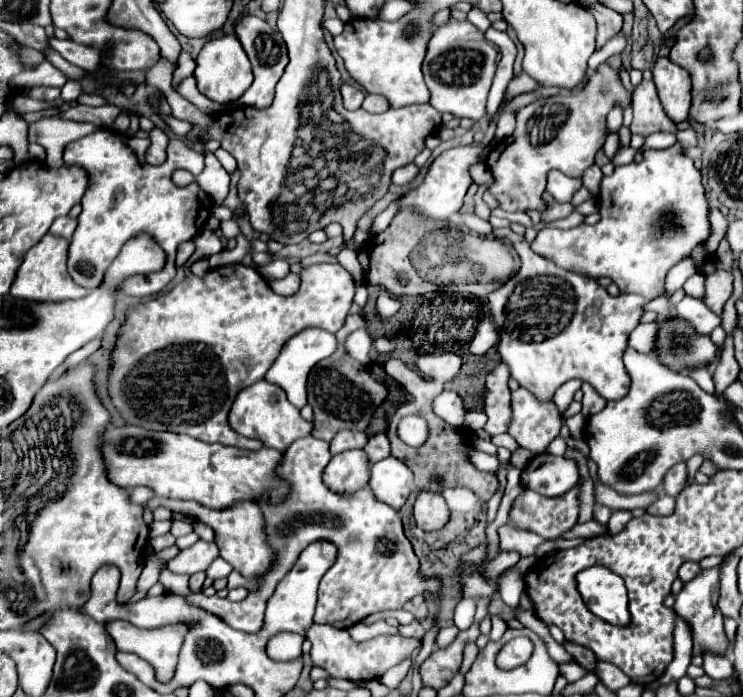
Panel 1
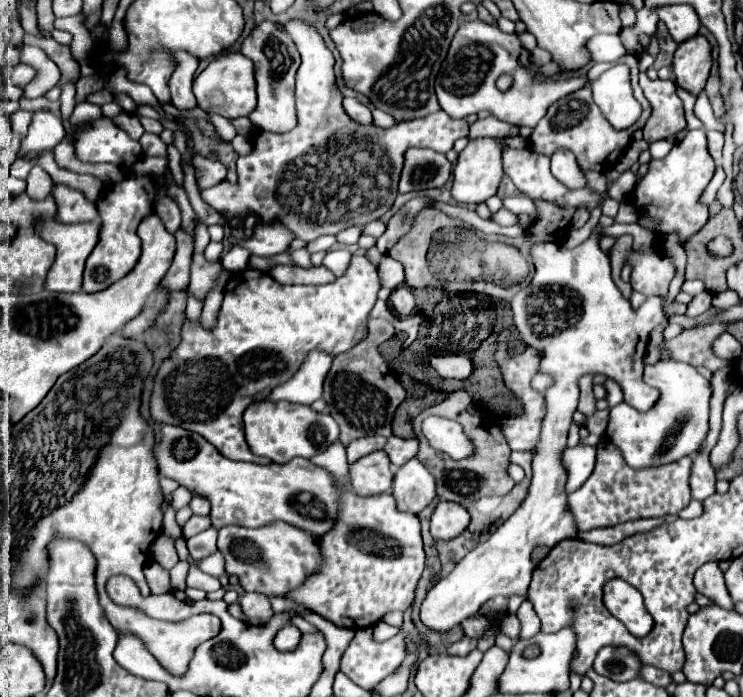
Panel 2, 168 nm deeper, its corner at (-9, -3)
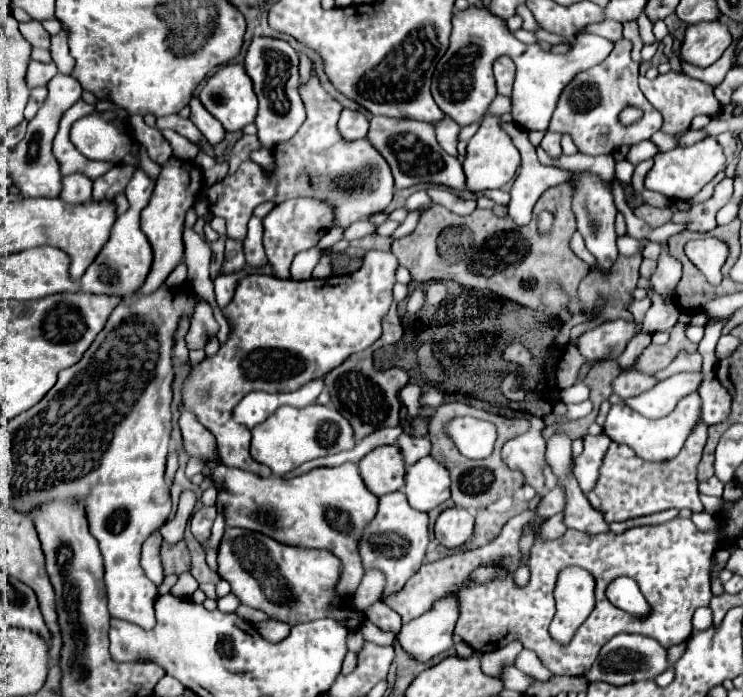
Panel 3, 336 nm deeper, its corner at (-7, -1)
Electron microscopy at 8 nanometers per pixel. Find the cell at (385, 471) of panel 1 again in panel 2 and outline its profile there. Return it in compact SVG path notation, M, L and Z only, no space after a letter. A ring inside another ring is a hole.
M410 460L394 474L392 494L400 510L422 512L436 498L436 480L420 460Z

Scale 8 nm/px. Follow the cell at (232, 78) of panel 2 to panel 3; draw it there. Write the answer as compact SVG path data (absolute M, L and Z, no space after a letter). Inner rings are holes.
M226 64L222 66L216 74L208 78L204 88L198 92L200 102L204 104L206 110L214 114L222 122L222 126L230 132L240 132L246 124L254 122L256 110L258 110L258 100L252 90L252 80L246 76L246 68L242 64Z

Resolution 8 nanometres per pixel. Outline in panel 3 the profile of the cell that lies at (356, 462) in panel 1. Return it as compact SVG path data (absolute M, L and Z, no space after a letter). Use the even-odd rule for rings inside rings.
M378 446L358 464L360 476L376 496L402 490L404 486L404 462L398 446Z

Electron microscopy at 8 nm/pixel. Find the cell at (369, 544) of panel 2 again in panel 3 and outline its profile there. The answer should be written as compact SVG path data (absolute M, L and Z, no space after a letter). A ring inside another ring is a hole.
M402 492L384 494L378 498L378 512L374 520L366 526L366 532L362 532L362 540L358 540L358 554L362 556L364 570L382 570L386 576L386 586L382 596L390 596L398 592L414 572L422 566L424 554L428 546L428 514L418 512L408 506L406 496Z

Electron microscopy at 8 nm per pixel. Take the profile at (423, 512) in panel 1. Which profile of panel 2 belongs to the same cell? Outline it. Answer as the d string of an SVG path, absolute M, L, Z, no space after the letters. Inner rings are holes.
M440 502L432 514L430 532L436 540L452 540L460 536L470 524L470 514L464 506L454 502Z

